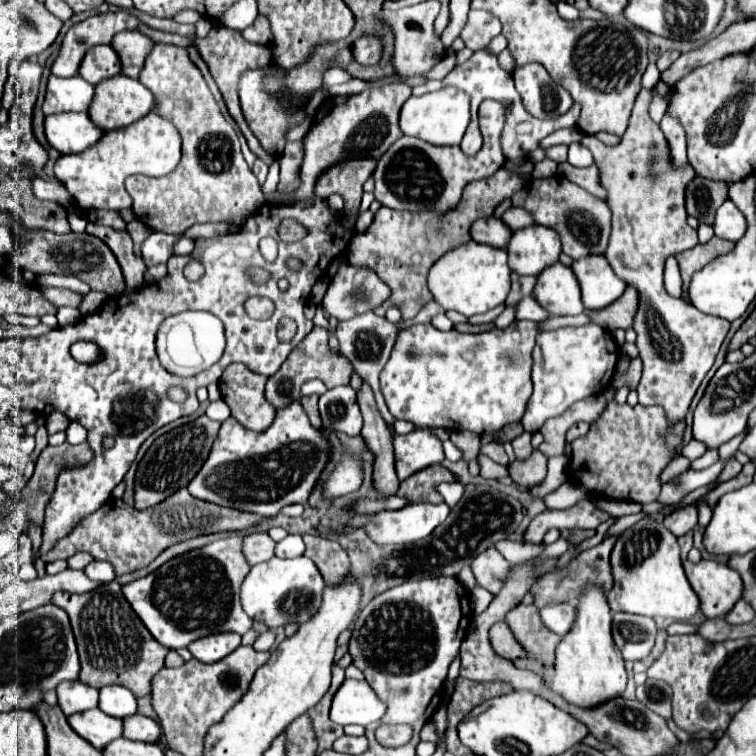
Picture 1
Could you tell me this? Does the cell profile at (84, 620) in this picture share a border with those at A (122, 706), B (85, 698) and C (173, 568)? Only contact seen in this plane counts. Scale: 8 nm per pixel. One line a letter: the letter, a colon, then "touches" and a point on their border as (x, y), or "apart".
A: touches (123, 686)
B: touches (88, 684)
C: touches (141, 620)

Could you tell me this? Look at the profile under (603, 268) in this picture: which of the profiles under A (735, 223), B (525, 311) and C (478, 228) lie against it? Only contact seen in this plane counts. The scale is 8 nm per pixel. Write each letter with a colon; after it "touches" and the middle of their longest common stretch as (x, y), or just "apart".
A: apart
B: apart
C: apart

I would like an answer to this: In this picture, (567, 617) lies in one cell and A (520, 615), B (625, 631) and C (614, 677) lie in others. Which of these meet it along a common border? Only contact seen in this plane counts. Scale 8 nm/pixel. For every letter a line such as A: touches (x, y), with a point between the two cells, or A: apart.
A: touches (547, 626)
B: apart
C: touches (574, 622)

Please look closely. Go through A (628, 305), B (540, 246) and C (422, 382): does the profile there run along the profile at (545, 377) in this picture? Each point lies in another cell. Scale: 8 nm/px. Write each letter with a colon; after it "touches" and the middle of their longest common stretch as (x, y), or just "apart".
A: touches (602, 327)
B: apart
C: touches (530, 375)

